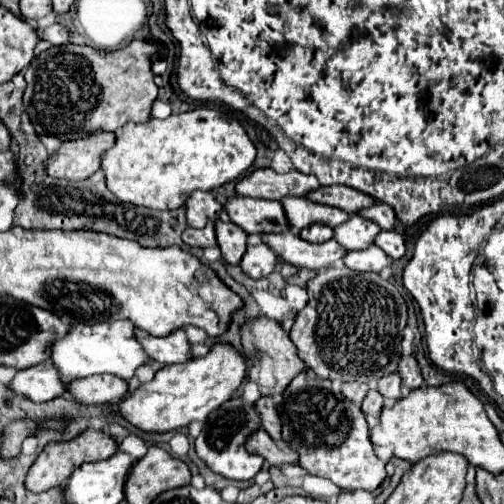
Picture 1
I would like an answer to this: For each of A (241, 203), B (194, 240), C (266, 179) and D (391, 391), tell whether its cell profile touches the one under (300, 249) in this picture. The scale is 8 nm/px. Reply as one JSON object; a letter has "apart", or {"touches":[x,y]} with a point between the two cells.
{"A":{"touches":[277,232]},"B":"apart","C":"apart","D":{"touches":[333,263]}}

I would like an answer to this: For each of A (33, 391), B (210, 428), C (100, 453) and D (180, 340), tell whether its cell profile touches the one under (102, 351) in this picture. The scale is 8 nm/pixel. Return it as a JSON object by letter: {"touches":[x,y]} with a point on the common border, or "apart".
{"A":{"touches":[59,374]},"B":"apart","C":"apart","D":{"touches":[143,347]}}

